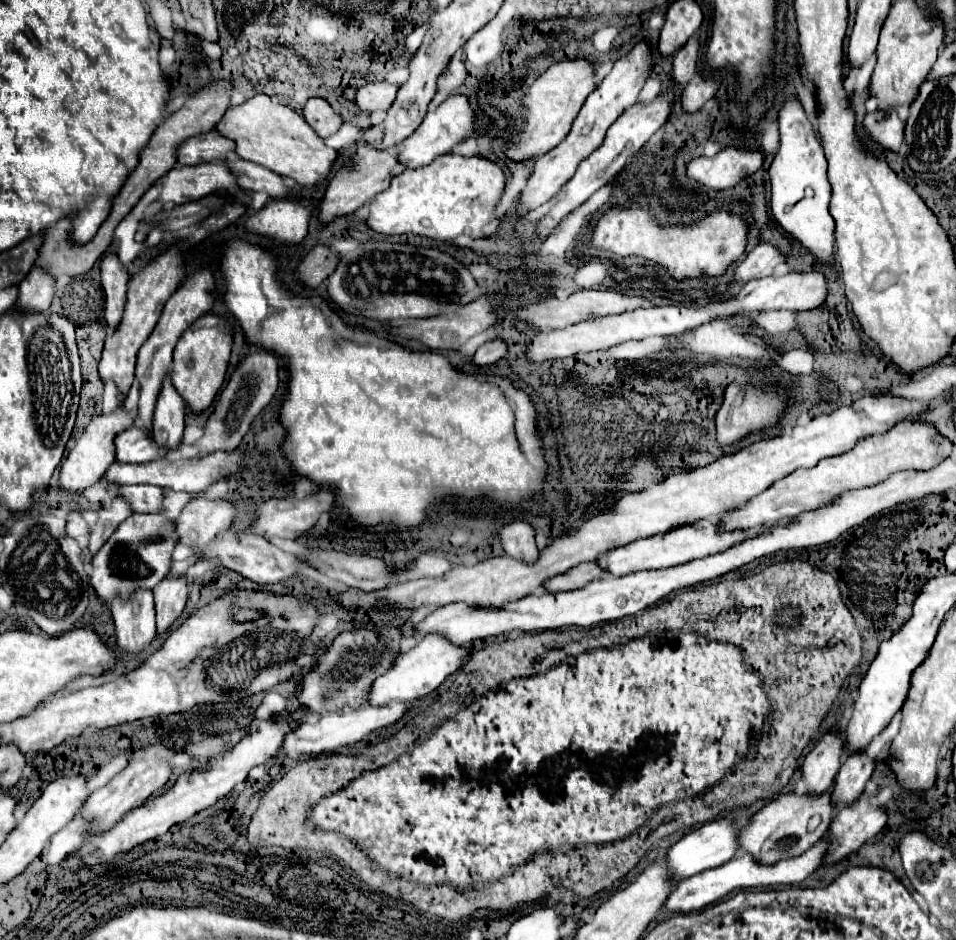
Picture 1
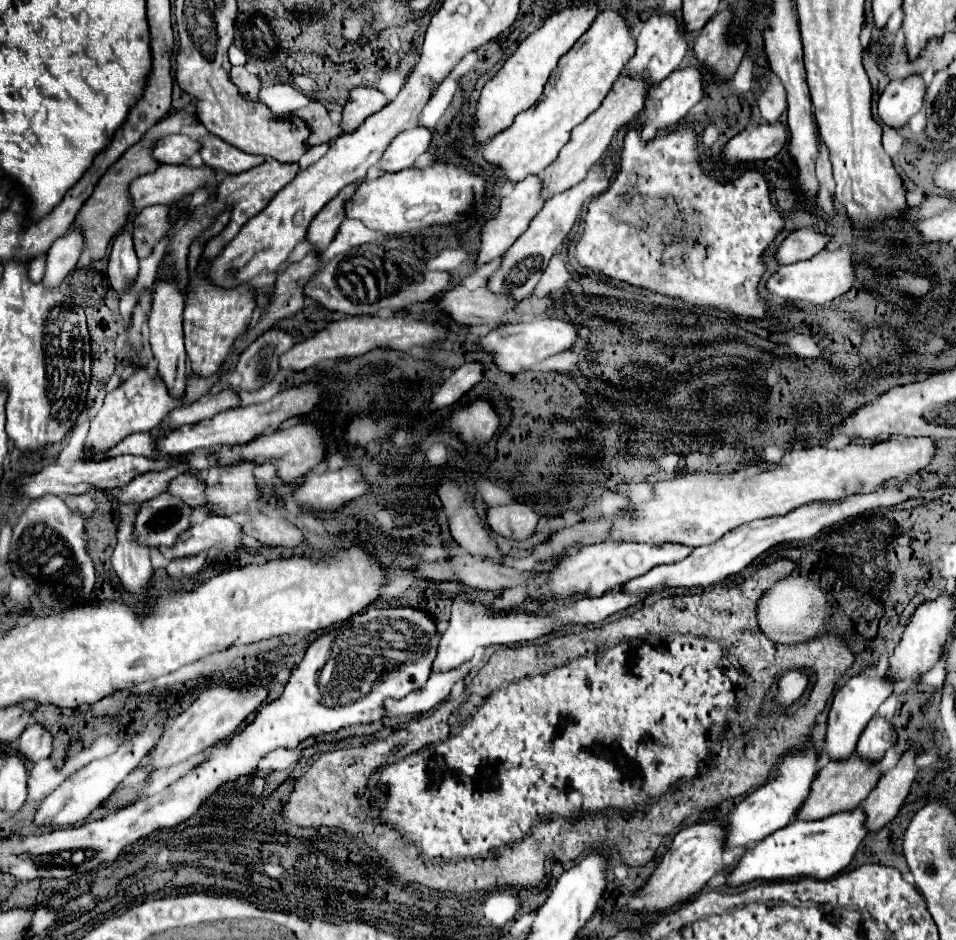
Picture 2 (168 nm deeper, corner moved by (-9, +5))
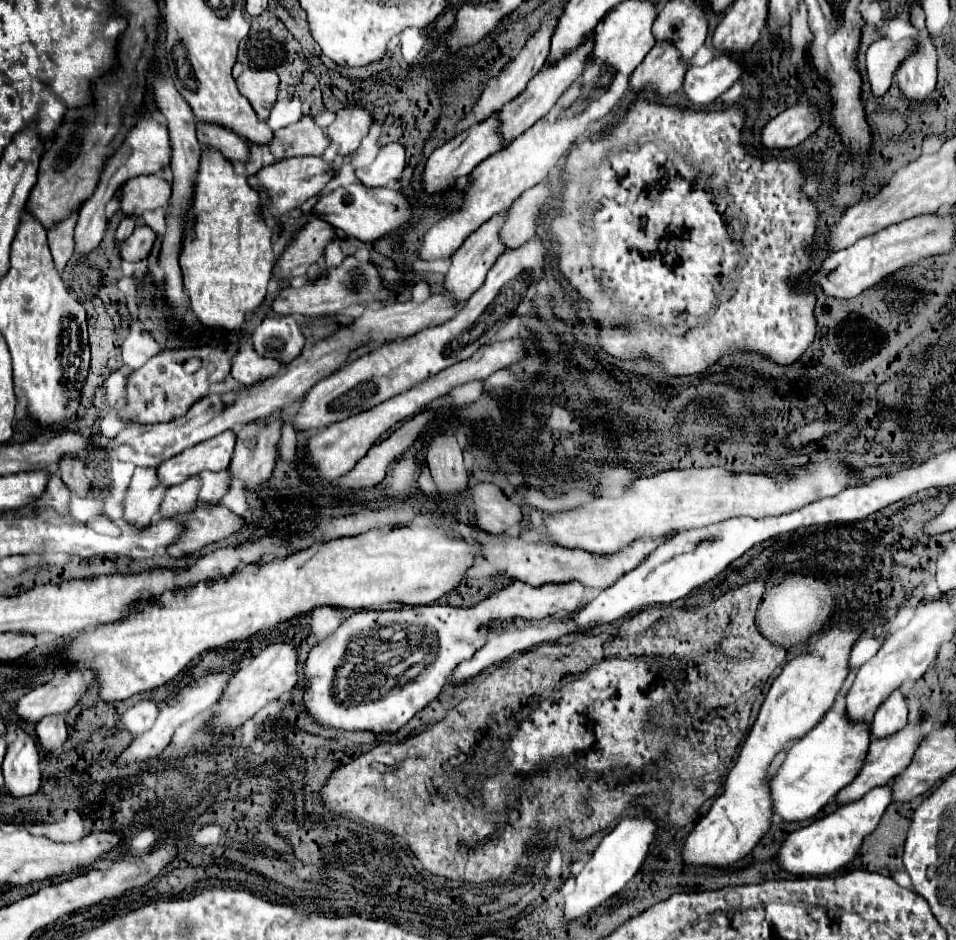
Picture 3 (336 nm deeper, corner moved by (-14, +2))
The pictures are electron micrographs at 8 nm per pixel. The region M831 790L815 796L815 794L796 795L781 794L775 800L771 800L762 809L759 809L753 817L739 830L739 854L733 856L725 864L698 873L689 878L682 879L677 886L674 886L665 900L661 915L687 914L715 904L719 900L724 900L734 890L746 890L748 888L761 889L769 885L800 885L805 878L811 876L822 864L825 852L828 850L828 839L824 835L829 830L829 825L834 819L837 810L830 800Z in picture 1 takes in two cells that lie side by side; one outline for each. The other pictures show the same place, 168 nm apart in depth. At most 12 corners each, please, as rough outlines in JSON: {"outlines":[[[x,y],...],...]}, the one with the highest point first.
{"outlines":[[[831,790],[781,794],[739,830],[739,853],[771,866],[824,839]],[[828,839],[771,866],[739,853],[682,879],[661,915],[687,914],[734,890],[800,885],[822,864]]]}

